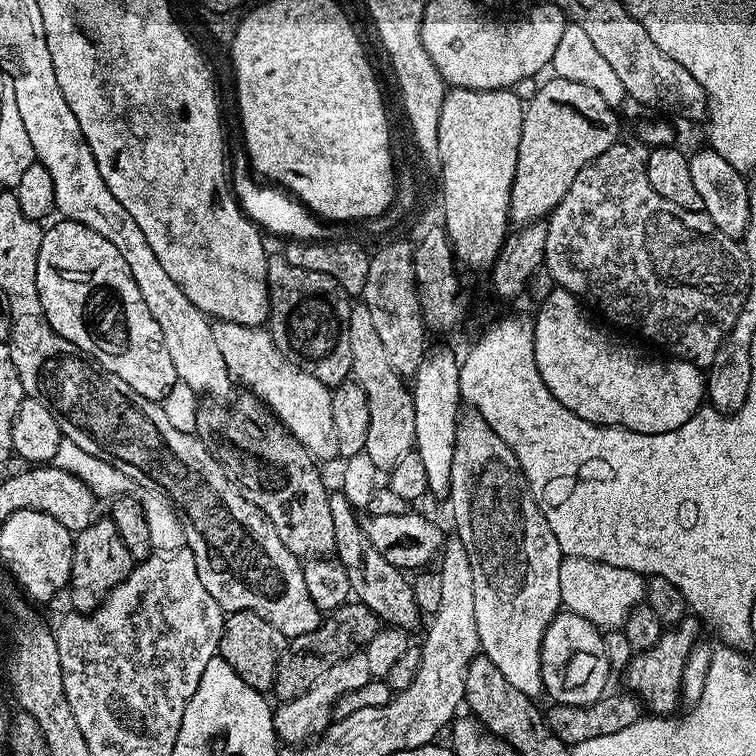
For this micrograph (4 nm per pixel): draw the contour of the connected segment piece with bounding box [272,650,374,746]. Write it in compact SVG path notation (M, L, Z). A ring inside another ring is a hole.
M363 650L353 652L345 660L334 662L334 666L330 666L330 670L326 670L326 674L318 678L318 682L310 691L293 700L283 701L279 705L280 708L275 709L272 724L276 727L277 737L288 746L303 746L315 740L332 723L336 703L346 693L366 686L372 679L374 678L370 674L370 662L366 662Z

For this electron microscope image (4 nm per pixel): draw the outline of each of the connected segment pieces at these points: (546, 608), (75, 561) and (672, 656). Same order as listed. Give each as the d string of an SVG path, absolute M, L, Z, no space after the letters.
M472 410L459 417L457 426L456 445L454 446L453 466L450 469L450 488L448 496L452 500L452 520L456 523L455 535L466 546L466 554L470 558L470 566L474 570L474 622L478 622L478 638L480 639L480 652L488 656L498 669L502 670L503 677L507 679L517 690L530 697L536 698L544 692L544 683L540 675L542 674L542 640L546 634L546 626L556 617L556 613L561 611L560 591L558 590L558 570L562 553L558 546L558 538L550 530L546 518L542 514L540 505L532 497L532 491L528 488L528 480L524 476L524 471L520 468L518 458L510 446L484 420L479 412Z
M110 518L93 520L86 530L75 533L72 541L72 573L66 589L71 607L85 614L93 612L130 575L133 567L132 555L118 534L118 526Z
M685 618L679 624L664 630L660 641L653 648L635 653L628 667L623 669L622 676L628 679L627 691L635 693L649 713L672 712L676 703L681 703L683 667L686 666L687 656L701 636L699 626L691 618Z

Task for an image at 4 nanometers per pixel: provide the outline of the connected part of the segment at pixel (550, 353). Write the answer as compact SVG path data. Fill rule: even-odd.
M559 286L539 301L534 315L534 350L542 382L578 418L619 426L642 434L678 430L706 400L706 376L696 364L679 358L651 360L632 344L619 344L587 316L585 305Z

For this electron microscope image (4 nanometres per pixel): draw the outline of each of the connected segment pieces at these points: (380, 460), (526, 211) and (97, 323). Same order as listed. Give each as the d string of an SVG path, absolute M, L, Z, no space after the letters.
M363 302L353 303L350 310L350 354L352 376L366 390L370 402L370 430L366 430L364 452L378 470L391 470L416 447L415 408L409 385L390 364L386 346L382 346L382 338L374 328L374 317Z
M551 78L527 101L522 122L522 138L518 141L518 166L514 174L514 186L510 194L510 220L513 225L535 224L551 216L553 210L566 198L566 190L574 186L574 178L590 162L597 160L606 150L621 139L617 109L582 82L570 82L566 78Z
M63 218L57 221L57 224L49 223L44 228L42 246L38 246L38 298L50 326L62 334L66 342L74 342L78 350L90 354L90 358L110 370L110 374L118 374L130 390L138 390L142 398L163 402L166 394L170 394L172 387L178 383L174 362L170 362L170 353L166 351L162 326L154 322L154 314L150 314L142 298L142 290L138 290L138 282L134 282L134 274L130 274L126 258L118 254L118 246L114 246L114 242L90 230L90 226Z

